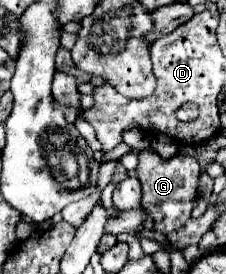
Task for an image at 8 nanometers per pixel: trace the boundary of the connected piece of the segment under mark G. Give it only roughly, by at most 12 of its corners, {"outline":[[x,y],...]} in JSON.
{"outline":[[139,152],[143,210],[169,234],[191,218],[199,162]]}

